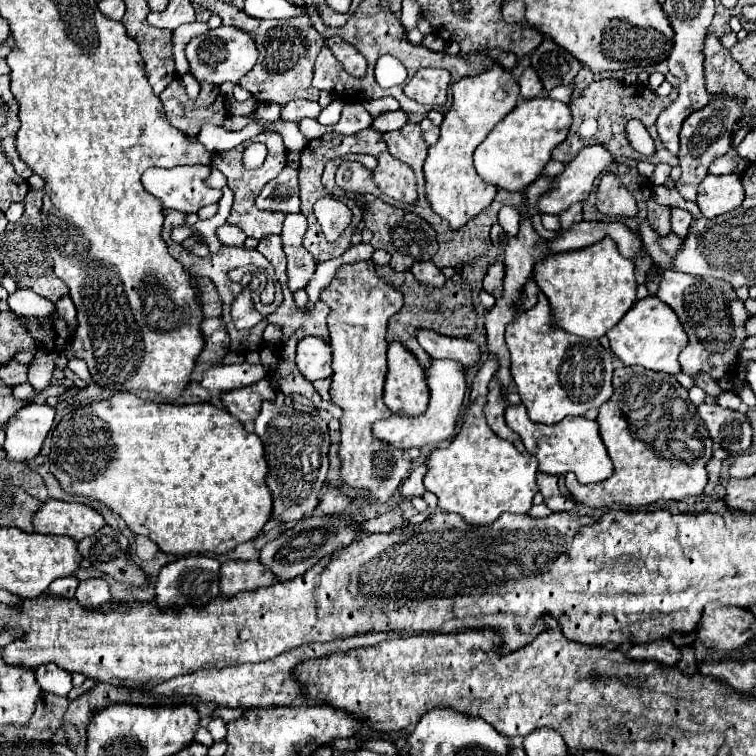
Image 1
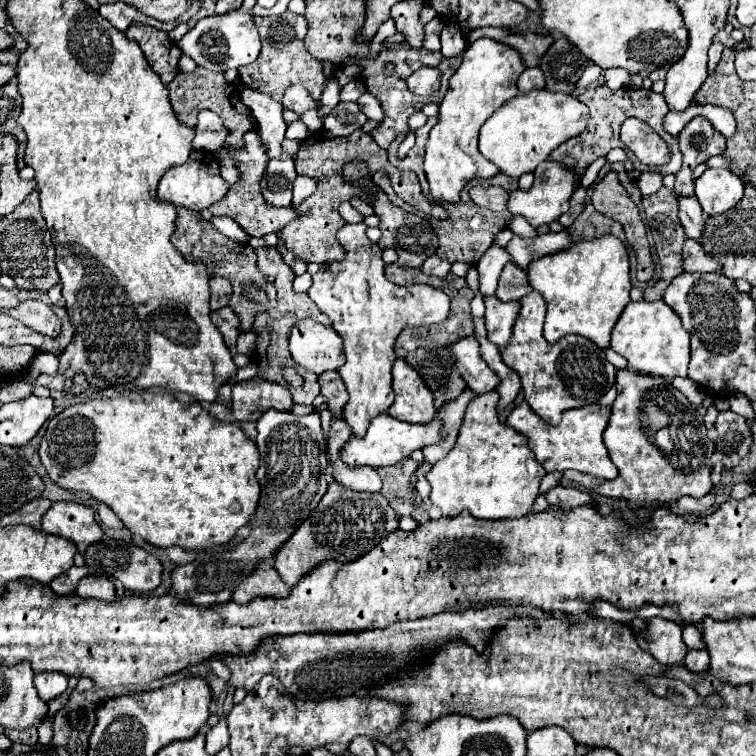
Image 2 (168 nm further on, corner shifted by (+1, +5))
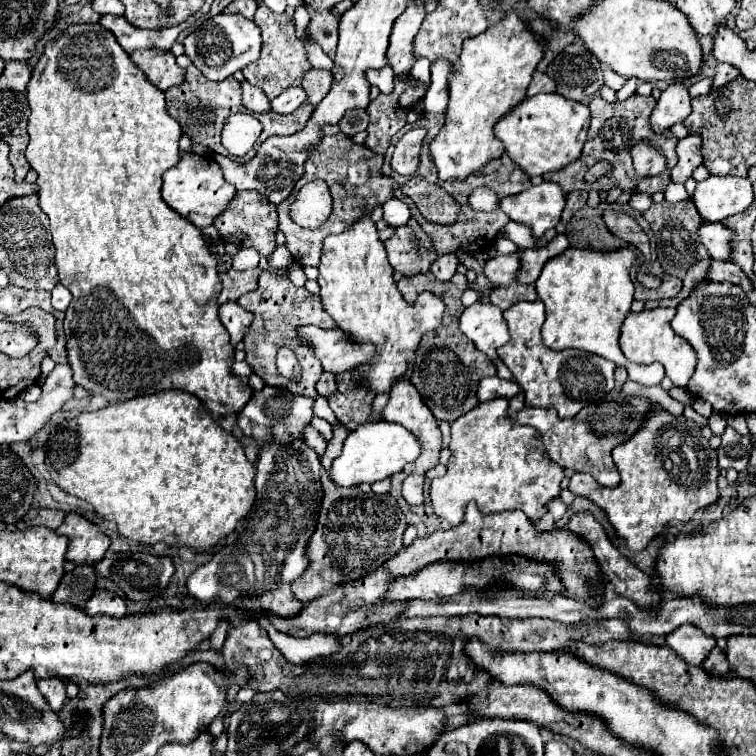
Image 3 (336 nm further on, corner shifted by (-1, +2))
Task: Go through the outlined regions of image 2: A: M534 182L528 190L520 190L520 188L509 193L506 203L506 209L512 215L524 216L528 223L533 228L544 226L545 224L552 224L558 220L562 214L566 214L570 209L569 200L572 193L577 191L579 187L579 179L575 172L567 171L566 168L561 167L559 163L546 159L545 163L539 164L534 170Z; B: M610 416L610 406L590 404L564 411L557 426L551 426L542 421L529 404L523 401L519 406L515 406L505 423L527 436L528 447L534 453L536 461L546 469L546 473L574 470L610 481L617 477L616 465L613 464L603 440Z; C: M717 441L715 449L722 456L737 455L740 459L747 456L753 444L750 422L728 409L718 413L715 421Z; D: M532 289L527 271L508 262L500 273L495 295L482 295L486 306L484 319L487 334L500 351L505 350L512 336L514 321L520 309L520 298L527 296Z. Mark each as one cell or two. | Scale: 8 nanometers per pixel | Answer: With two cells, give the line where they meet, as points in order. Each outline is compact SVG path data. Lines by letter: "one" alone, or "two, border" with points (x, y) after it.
A: one
B: one
C: one
D: two, border (495, 294), (502, 301), (518, 301)

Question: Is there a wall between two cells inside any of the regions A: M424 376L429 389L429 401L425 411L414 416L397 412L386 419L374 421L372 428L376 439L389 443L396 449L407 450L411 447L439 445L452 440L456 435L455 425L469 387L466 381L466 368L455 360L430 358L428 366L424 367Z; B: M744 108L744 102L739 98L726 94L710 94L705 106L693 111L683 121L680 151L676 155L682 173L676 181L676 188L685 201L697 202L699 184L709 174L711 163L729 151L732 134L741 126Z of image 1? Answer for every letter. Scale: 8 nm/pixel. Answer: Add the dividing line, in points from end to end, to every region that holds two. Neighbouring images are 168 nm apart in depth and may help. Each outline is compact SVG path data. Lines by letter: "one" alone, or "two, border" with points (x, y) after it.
A: one
B: one

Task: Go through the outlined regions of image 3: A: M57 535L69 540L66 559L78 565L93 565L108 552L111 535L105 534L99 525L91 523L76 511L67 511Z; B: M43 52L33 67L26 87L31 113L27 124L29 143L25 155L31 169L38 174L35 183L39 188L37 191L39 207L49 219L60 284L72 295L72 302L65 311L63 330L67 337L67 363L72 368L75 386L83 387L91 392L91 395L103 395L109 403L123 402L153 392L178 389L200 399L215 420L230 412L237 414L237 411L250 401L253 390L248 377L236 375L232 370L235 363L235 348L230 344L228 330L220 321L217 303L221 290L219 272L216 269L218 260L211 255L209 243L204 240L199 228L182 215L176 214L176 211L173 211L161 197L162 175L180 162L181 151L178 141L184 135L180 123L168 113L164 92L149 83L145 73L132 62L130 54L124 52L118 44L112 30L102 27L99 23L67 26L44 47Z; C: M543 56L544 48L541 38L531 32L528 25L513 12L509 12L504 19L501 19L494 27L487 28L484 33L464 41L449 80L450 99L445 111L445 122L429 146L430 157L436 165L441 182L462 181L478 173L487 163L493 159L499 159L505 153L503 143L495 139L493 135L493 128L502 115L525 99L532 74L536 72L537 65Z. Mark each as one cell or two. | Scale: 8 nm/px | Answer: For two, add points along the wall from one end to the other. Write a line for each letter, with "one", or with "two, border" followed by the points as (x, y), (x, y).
A: one
B: one
C: one

